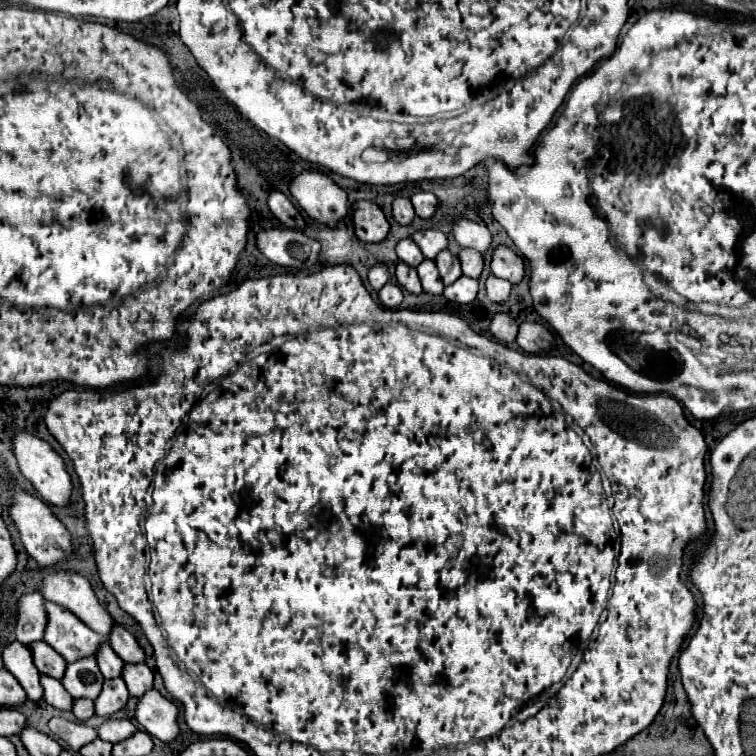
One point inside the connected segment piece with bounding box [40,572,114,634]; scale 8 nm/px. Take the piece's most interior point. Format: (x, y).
(68, 589)

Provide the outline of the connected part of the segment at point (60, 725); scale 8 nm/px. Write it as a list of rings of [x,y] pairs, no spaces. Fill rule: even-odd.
[[[52,718],[48,722],[48,728],[56,738],[64,740],[74,752],[78,752],[84,744],[98,738],[98,732],[94,728],[90,728],[82,722],[70,722],[66,718]]]

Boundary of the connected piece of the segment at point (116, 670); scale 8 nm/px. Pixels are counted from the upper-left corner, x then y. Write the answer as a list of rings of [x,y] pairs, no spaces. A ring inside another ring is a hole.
[[[102,644],[100,652],[96,654],[96,660],[104,678],[120,678],[120,668],[124,668],[124,660],[120,660],[116,652],[112,652],[110,644]]]

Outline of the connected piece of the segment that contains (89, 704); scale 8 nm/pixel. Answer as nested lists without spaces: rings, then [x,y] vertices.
[[[84,698],[74,700],[72,714],[74,714],[78,720],[82,720],[82,722],[88,720],[88,718],[92,718],[92,716],[96,714],[96,710],[94,710],[94,702],[92,702],[92,700],[84,700]]]

